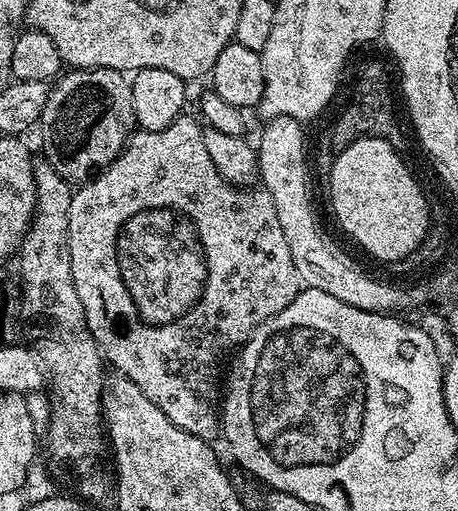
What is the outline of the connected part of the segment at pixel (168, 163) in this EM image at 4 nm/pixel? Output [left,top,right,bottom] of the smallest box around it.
[68,115,300,441]

